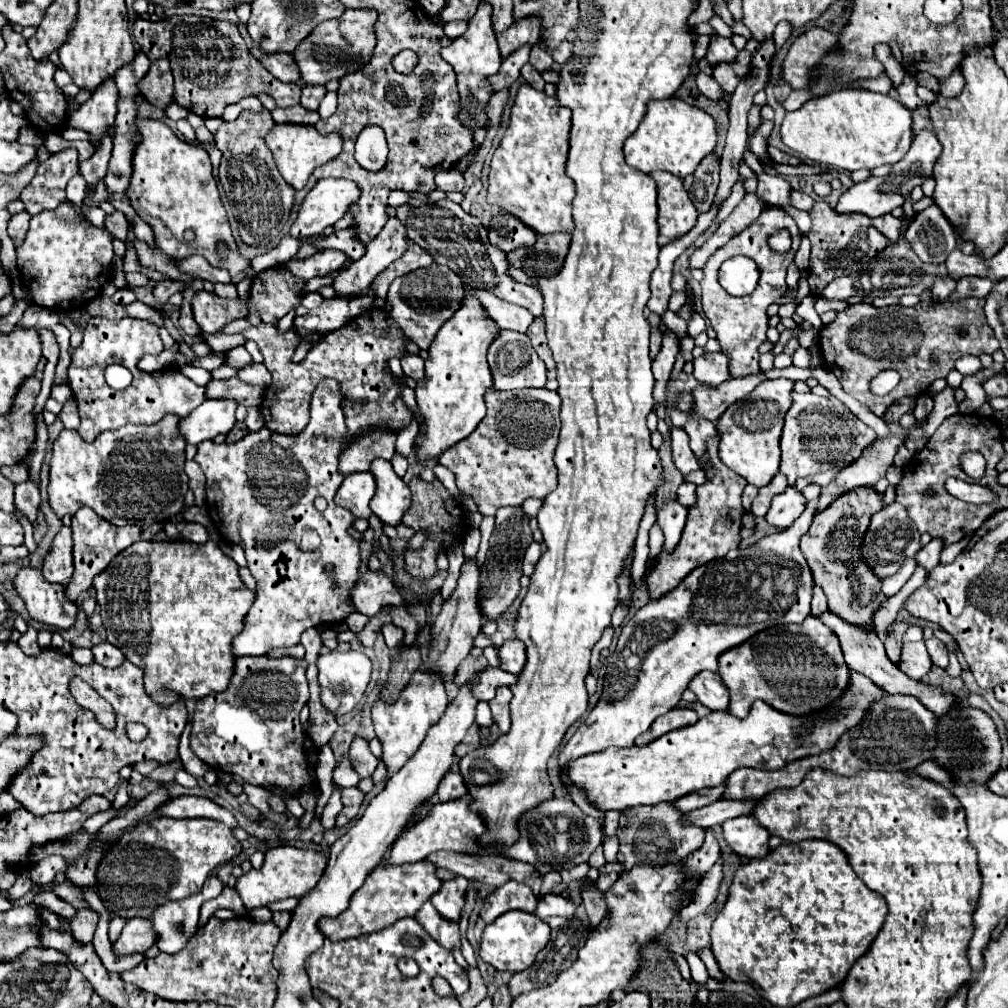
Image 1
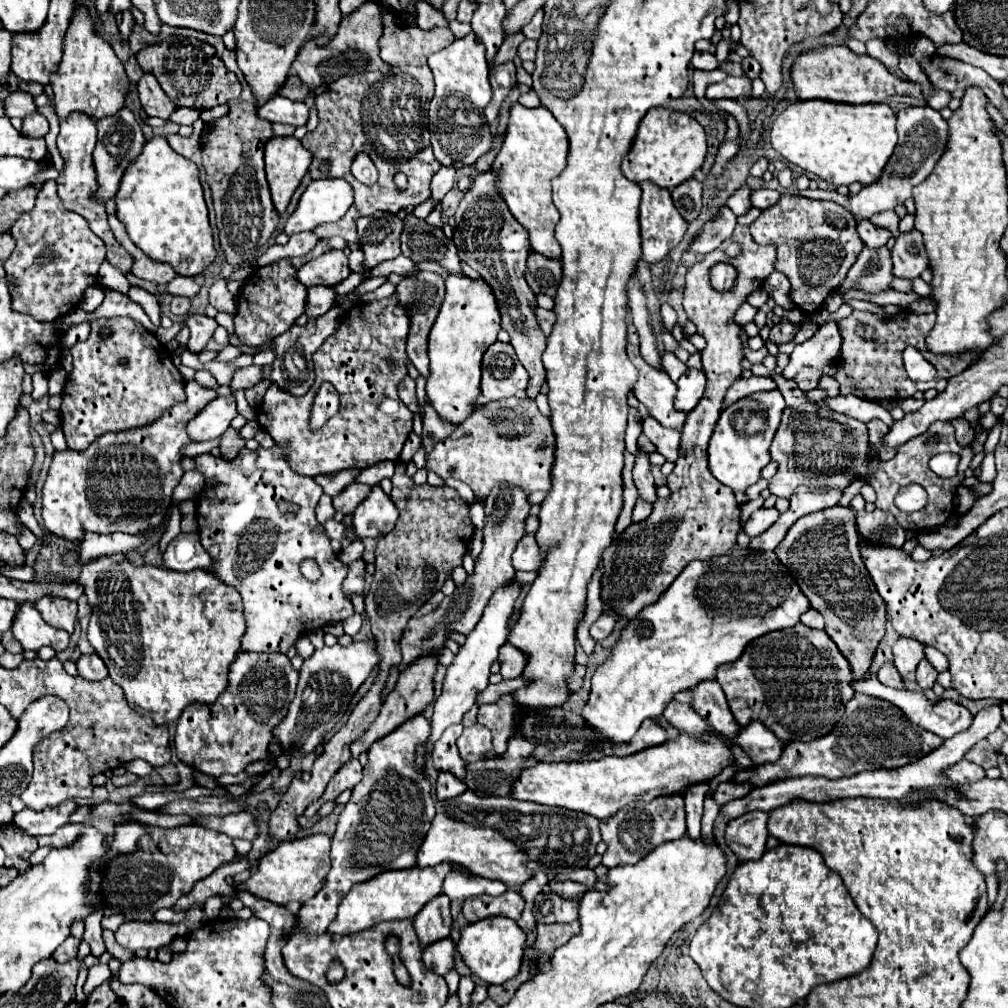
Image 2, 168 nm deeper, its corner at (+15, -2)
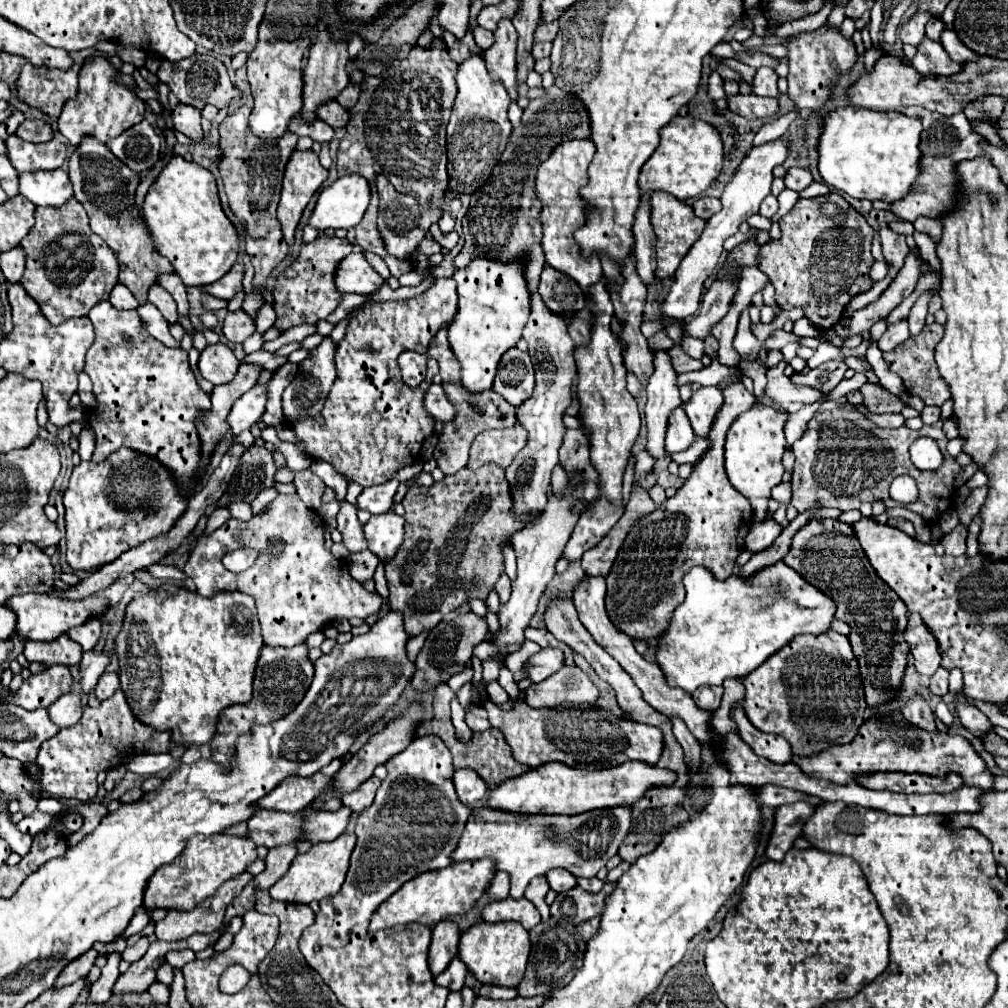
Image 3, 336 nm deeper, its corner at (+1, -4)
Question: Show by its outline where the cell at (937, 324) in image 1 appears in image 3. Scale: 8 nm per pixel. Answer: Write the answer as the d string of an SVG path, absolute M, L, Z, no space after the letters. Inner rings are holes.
M940 323L924 325L924 329L916 337L908 337L896 349L884 353L884 361L888 363L888 369L902 377L906 391L910 395L918 395L928 405L942 405L946 399L950 399L946 381L942 381L942 375L938 373L938 367L934 361L934 347L942 339L942 335L944 335L944 325Z

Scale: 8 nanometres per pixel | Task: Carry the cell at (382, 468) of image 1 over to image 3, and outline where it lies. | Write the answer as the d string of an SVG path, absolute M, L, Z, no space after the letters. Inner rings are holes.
M394 511L372 515L370 521L364 525L364 537L368 541L368 549L376 553L382 561L388 561L402 545L404 525L406 525L404 517L396 515Z

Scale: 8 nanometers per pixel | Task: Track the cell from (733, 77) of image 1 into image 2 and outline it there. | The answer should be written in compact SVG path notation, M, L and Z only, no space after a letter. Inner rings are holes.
M726 77L724 83L714 83L706 89L706 99L748 99L752 81L744 77Z

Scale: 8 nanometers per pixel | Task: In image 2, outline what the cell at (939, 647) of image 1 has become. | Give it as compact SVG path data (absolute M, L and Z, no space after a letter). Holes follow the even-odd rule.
M924 659L924 663L920 663L920 667L916 669L916 683L920 685L920 689L924 689L924 691L932 689L936 683L936 677L938 677L936 669Z

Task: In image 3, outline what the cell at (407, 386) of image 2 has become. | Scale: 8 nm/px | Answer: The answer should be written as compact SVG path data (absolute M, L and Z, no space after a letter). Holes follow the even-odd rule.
M430 385L424 393L424 409L436 423L446 423L454 417L454 407L448 403L442 385Z

